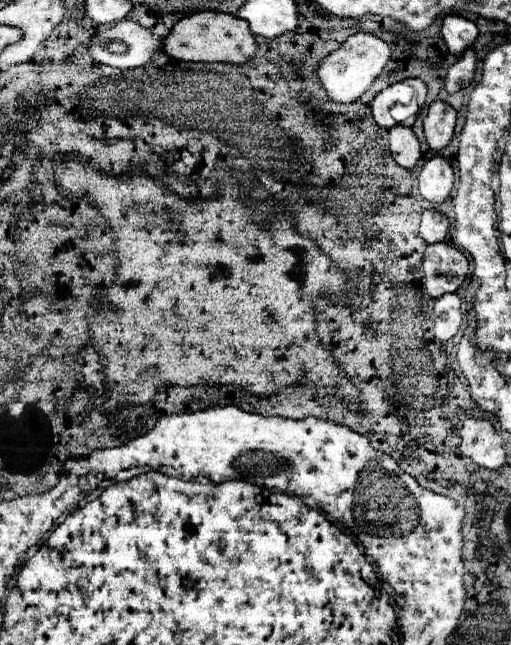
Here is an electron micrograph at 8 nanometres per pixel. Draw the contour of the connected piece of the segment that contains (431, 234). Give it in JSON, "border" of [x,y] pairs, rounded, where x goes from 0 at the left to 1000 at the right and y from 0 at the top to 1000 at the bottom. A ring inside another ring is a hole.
{"border":[[[836,324],[828,327],[824,333],[824,367],[836,374],[836,377],[859,377],[871,371],[879,358],[879,343],[867,330],[851,327],[851,324]]]}

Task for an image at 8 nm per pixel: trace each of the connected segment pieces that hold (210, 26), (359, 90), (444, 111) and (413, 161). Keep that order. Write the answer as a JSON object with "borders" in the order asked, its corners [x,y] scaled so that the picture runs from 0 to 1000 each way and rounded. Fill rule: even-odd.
{"borders":[[[[393,17],[393,20],[378,20],[354,33],[346,33],[331,54],[319,60],[323,67],[323,82],[335,91],[346,95],[378,95],[378,98],[425,98],[425,95],[440,95],[440,98],[479,98],[487,95],[503,73],[499,73],[499,57],[487,48],[487,39],[448,20],[421,20],[421,17]]],[[[695,51],[663,76],[644,82],[632,91],[632,98],[624,98],[620,119],[648,157],[695,160],[726,135],[726,129],[742,119],[753,98],[761,95],[761,85],[765,85],[765,76],[750,60],[734,57],[730,51]]],[[[851,157],[840,166],[840,175],[832,181],[832,219],[843,234],[863,234],[879,225],[886,216],[894,175],[883,163],[867,157]]],[[[777,194],[777,197],[761,200],[761,228],[765,228],[769,247],[793,262],[808,262],[816,256],[816,250],[824,247],[820,219],[816,219],[812,206],[804,203],[804,197]]]]}

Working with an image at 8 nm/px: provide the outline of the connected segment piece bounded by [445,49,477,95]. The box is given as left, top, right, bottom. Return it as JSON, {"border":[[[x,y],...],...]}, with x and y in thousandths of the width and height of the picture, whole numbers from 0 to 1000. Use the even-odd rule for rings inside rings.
{"border":[[[914,76],[914,79],[894,91],[894,98],[879,107],[875,126],[871,126],[871,138],[875,138],[879,147],[890,147],[894,141],[910,138],[910,135],[922,129],[926,113],[930,113],[930,98],[933,98],[933,91],[930,91],[926,76]]]}

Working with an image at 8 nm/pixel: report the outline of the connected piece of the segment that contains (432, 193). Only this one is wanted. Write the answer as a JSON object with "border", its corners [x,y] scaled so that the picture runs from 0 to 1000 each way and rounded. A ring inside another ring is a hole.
{"border":[[[847,240],[820,268],[820,299],[836,312],[867,315],[883,299],[886,281],[890,271],[883,256],[863,240]]]}

